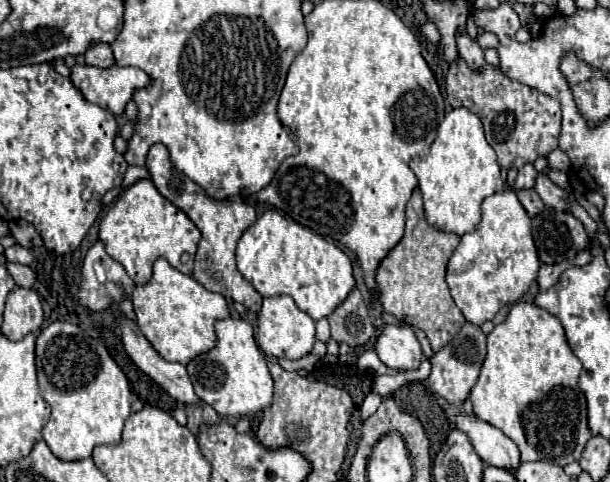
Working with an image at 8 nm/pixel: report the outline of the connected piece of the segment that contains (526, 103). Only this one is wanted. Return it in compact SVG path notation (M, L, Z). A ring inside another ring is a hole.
M463 59L449 65L445 83L447 99L453 108L466 107L481 119L485 127L485 137L495 149L501 167L521 169L523 165L533 163L537 157L546 157L557 147L561 129L557 99L509 79L491 65L485 65L483 71L471 71L463 63Z

